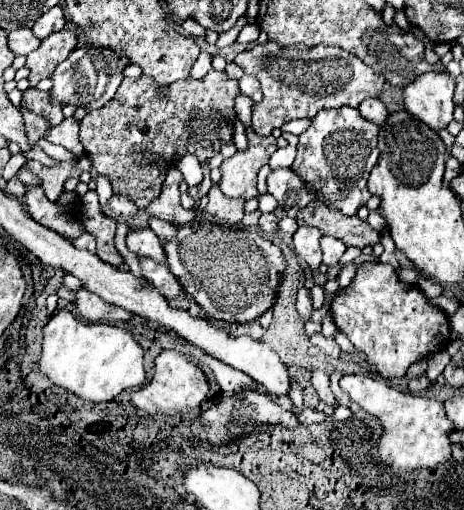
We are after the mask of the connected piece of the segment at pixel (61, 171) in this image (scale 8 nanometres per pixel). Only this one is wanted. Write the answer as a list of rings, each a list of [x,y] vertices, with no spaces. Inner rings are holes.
[[[76,159],[66,161],[66,163],[58,163],[58,165],[52,167],[52,169],[44,167],[44,165],[38,163],[38,161],[28,161],[26,167],[32,167],[34,173],[42,179],[42,183],[44,183],[44,193],[46,193],[46,197],[48,197],[52,203],[54,203],[54,201],[58,199],[58,195],[64,191],[64,181],[66,181],[68,177],[76,177],[76,175],[82,173],[82,169],[76,167]]]

